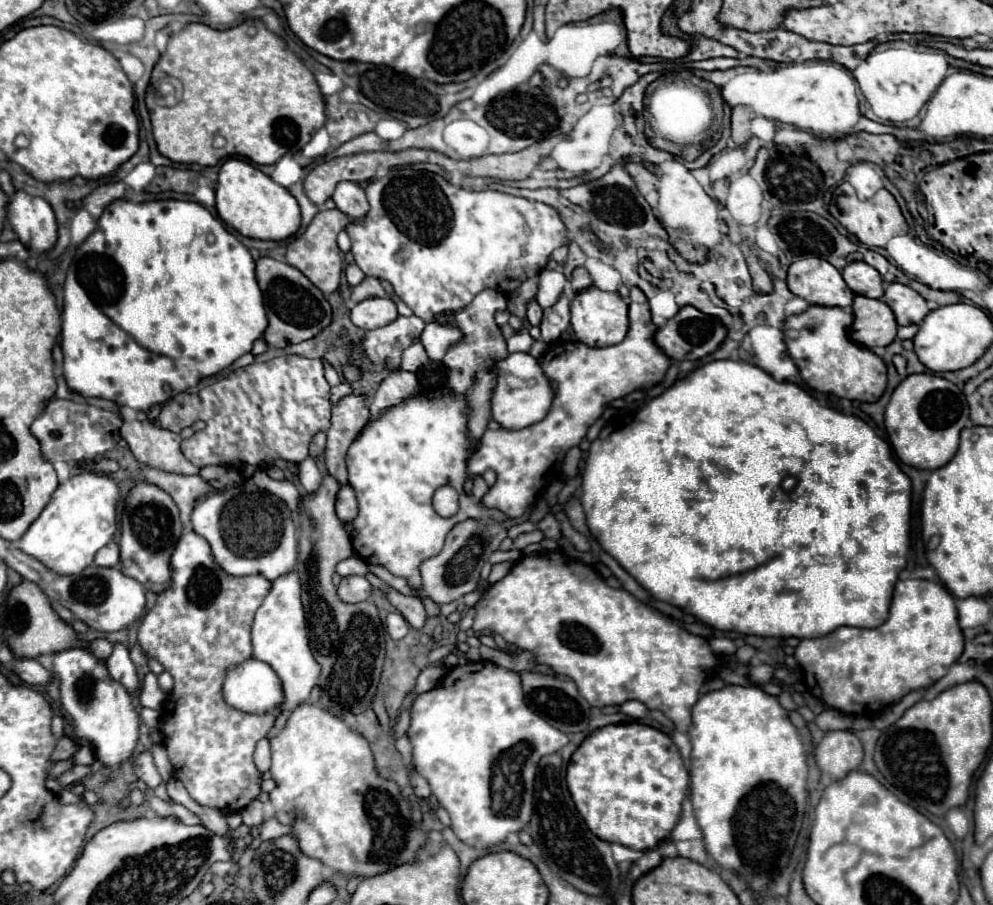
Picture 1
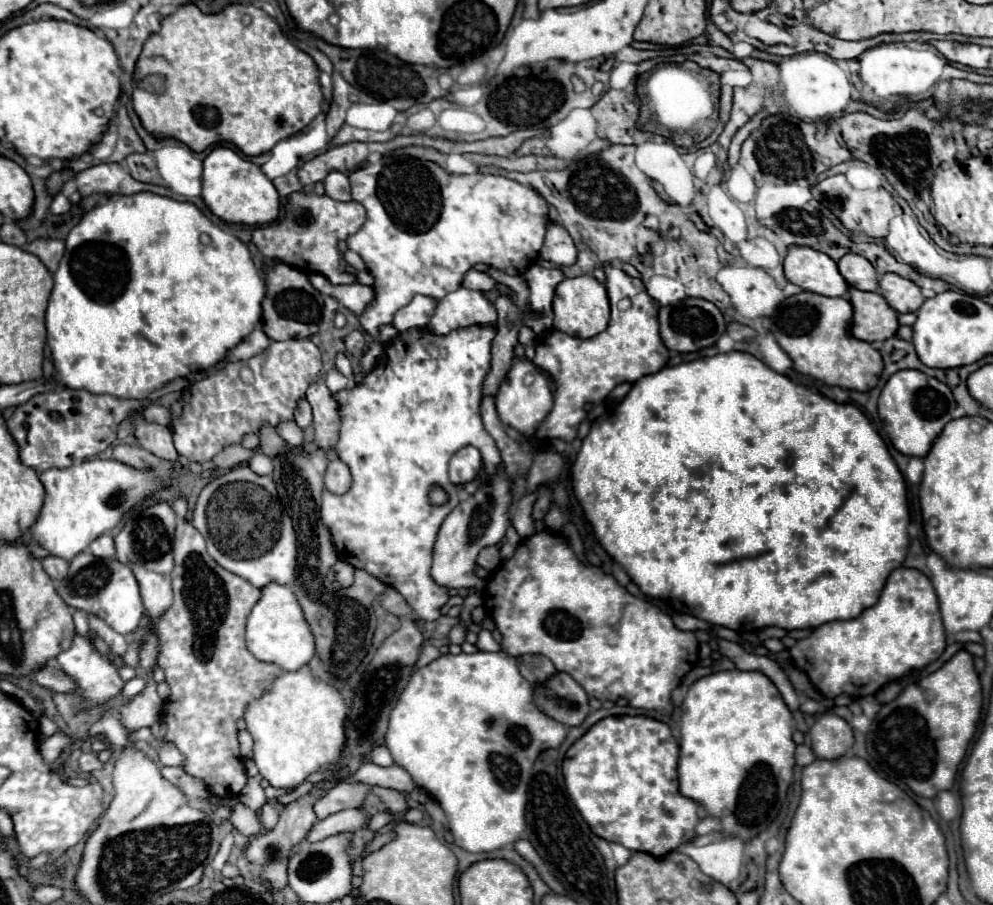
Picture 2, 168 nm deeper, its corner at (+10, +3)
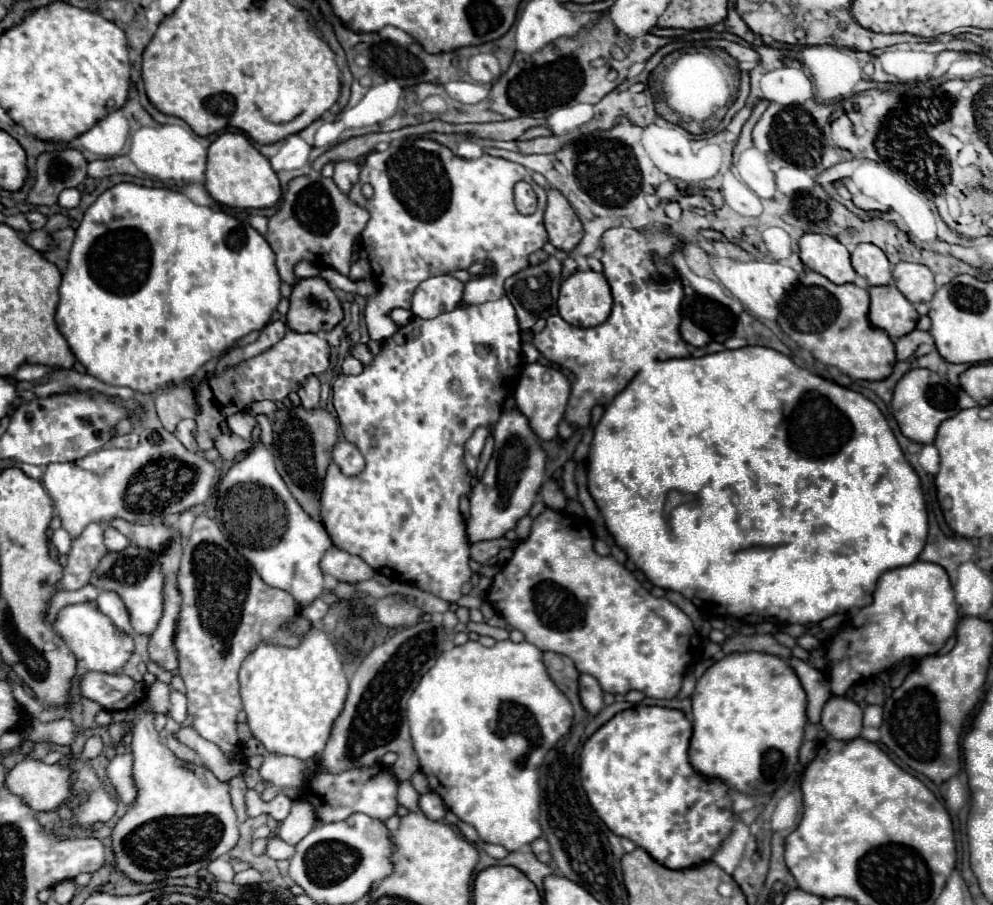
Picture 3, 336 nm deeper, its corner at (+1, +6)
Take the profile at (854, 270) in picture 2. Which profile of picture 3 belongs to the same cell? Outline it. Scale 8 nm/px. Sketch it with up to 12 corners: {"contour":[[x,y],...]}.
{"contour":[[858,244],[852,266],[868,286],[892,282],[892,266],[874,244]]}

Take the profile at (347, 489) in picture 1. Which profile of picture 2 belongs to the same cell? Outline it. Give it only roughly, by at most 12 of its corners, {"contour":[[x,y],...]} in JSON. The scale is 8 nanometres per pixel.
{"contour":[[333,457],[325,473],[325,489],[343,495],[351,487],[349,467]]}

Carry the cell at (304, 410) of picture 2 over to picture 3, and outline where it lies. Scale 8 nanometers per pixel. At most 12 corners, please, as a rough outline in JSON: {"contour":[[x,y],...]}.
{"contour":[[306,378],[298,388],[306,410],[320,402],[320,382]]}

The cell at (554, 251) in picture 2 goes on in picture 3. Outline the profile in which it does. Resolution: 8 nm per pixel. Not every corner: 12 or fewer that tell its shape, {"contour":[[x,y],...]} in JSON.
{"contour":[[548,190],[544,226],[550,242],[572,252],[584,230],[570,202]]}

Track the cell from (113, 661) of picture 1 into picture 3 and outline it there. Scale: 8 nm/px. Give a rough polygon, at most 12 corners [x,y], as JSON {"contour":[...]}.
{"contour":[[100,592],[96,604],[120,630],[132,630],[116,592]]}

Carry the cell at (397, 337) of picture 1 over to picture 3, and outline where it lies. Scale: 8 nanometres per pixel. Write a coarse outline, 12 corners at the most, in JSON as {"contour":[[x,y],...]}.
{"contour":[[446,274],[424,280],[412,314],[434,318],[454,310],[464,282]]}

